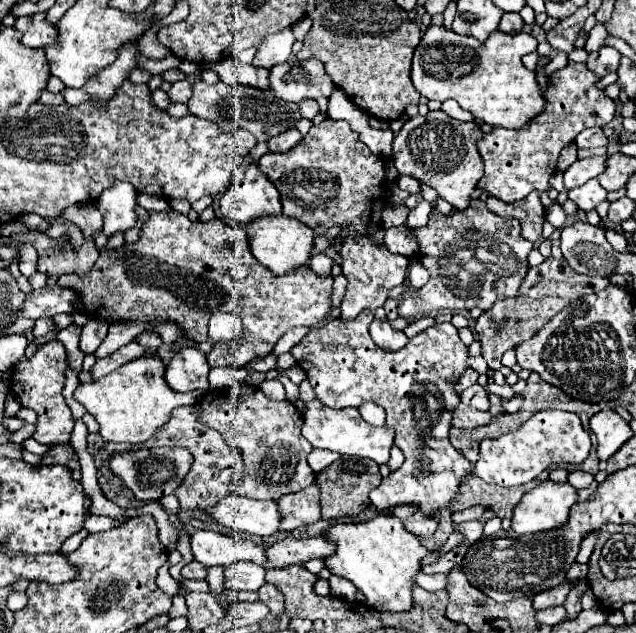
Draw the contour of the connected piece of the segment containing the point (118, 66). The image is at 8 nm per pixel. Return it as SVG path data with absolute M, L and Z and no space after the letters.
M127 44L123 50L119 50L117 60L107 66L107 70L101 70L95 74L95 78L89 78L81 88L63 88L63 98L71 106L79 106L87 100L105 102L105 98L111 98L119 84L129 78L129 72L135 68L135 56L139 54L137 44Z

